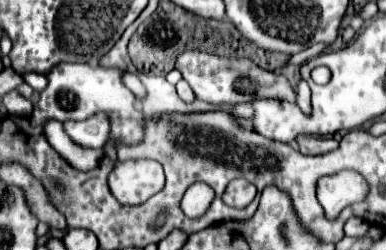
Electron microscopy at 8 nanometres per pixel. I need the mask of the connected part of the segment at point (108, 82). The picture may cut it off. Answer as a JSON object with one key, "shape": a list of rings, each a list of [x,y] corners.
{"shape":[[[56,64],[48,74],[48,86],[38,94],[38,100],[34,104],[34,112],[30,116],[30,122],[34,126],[44,126],[50,120],[86,120],[98,112],[104,112],[110,120],[110,138],[104,146],[104,154],[110,160],[116,160],[116,148],[118,144],[122,146],[138,146],[144,142],[144,128],[146,128],[146,116],[144,112],[138,108],[138,100],[136,96],[124,86],[122,82],[124,72],[120,68],[106,68],[106,66],[92,66],[92,64]]]}

